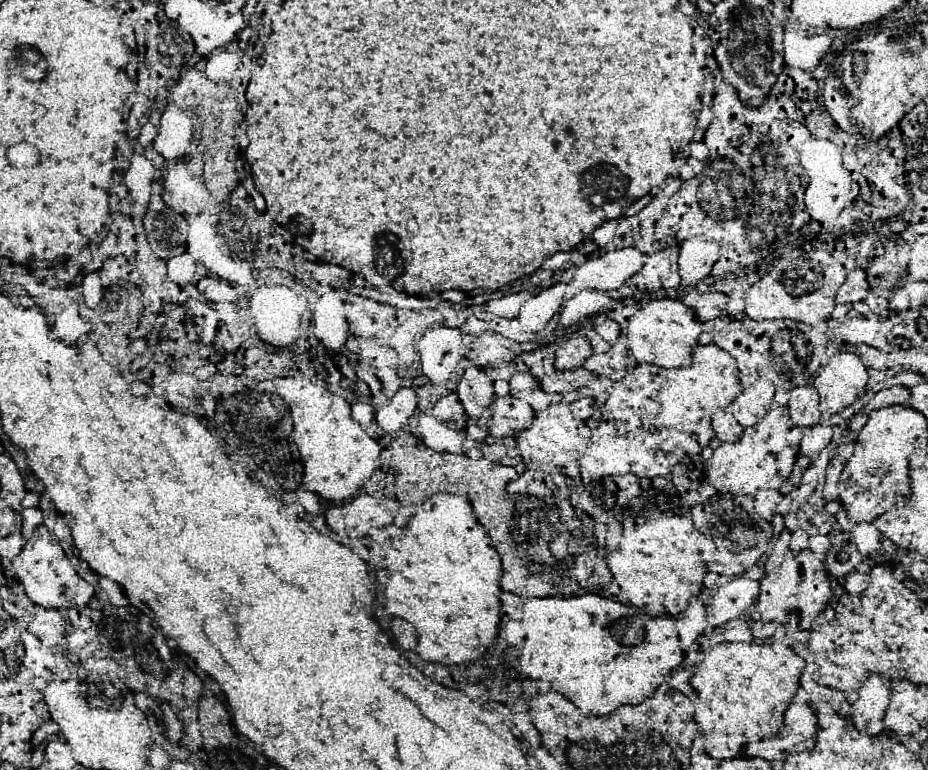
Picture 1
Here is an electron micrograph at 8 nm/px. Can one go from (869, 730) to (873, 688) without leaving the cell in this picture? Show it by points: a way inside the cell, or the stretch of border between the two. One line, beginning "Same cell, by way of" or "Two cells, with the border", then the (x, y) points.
Same cell, by way of (876, 711)

